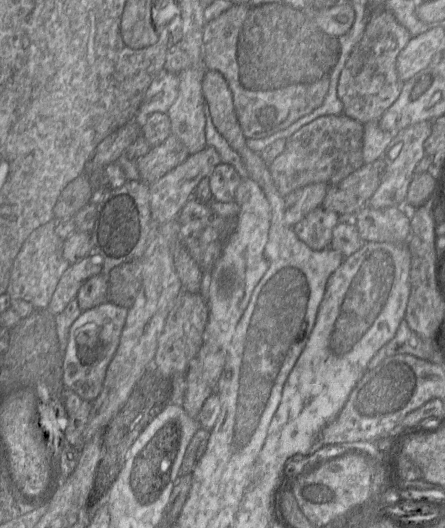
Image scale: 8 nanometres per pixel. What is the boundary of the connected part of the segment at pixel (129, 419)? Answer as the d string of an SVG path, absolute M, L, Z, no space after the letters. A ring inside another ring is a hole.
M154 363L148 367L133 387L126 403L102 432L102 456L95 472L93 497L99 502L106 497L119 473L126 454L144 429L170 404L172 378L163 375Z

